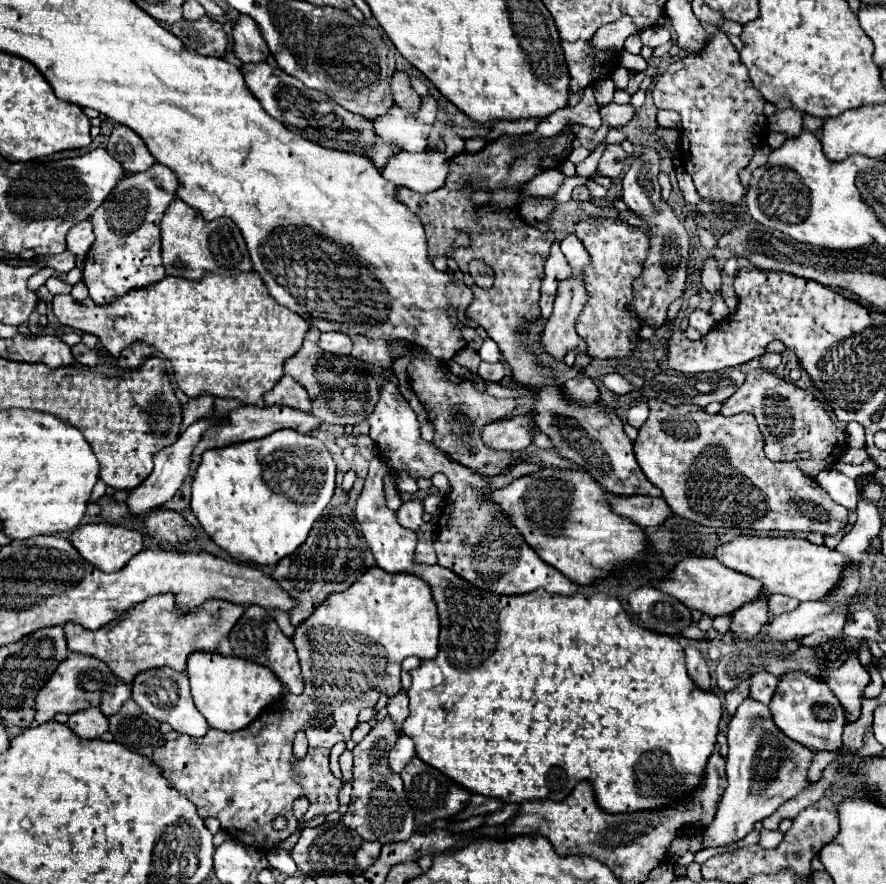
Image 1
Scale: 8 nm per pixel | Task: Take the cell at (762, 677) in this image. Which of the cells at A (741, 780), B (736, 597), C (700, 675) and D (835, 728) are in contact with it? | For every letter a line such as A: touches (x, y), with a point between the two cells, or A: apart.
A: touches (757, 700)
B: apart
C: apart
D: touches (774, 691)

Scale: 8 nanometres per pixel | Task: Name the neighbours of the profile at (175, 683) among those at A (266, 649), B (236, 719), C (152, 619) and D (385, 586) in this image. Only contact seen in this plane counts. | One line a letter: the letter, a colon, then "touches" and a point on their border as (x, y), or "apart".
A: apart
B: touches (193, 701)
C: touches (158, 668)
D: touches (194, 736)

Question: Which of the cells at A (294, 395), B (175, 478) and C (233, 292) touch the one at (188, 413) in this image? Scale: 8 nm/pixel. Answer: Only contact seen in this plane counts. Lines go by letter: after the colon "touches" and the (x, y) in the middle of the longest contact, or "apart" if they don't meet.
A: apart
B: touches (200, 420)
C: touches (195, 397)

